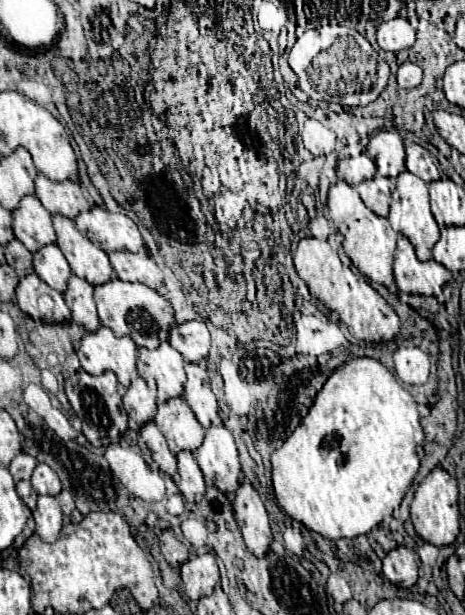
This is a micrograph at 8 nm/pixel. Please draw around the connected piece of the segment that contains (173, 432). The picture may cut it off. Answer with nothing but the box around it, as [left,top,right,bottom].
[153,397,205,453]

